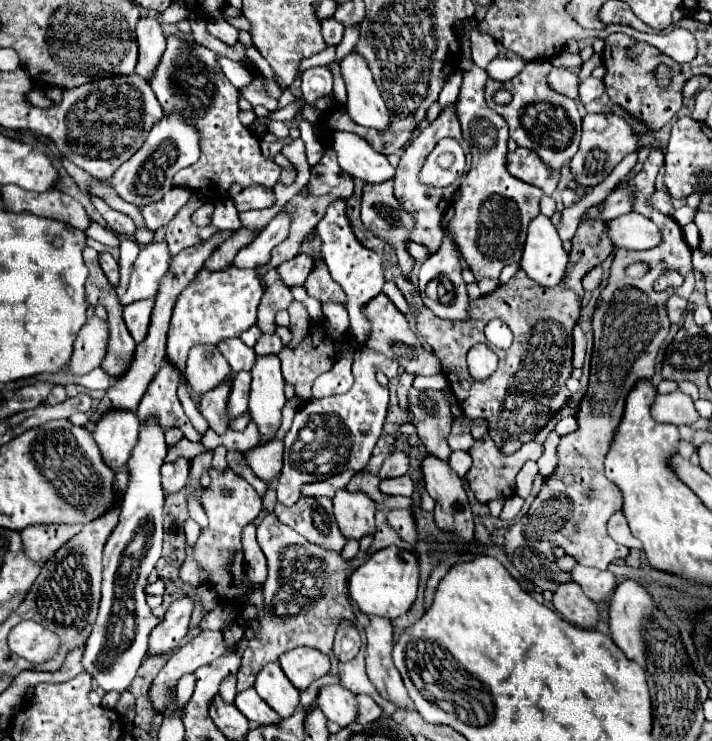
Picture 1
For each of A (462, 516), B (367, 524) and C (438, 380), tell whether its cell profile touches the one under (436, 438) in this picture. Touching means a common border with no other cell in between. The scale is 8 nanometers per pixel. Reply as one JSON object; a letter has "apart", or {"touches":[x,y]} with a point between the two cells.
{"A":{"touches":[437,458]},"B":"apart","C":{"touches":[433,389]}}

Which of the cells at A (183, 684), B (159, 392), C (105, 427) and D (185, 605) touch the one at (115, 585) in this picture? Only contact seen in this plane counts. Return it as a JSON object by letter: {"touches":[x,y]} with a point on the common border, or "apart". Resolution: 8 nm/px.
{"A":"apart","B":{"touches":[155,421]},"C":{"touches":[134,445]},"D":{"touches":[149,634]}}

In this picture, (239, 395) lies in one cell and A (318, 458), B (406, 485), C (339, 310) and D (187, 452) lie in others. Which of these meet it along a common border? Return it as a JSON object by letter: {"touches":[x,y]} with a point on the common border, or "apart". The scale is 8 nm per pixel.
{"A":"apart","B":"apart","C":"apart","D":"apart"}

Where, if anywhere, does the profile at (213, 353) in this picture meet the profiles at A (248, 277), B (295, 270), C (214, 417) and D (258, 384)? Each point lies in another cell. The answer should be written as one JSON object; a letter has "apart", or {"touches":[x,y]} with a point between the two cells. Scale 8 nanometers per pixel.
{"A":{"touches":[192,347]},"B":"apart","C":{"touches":[217,386]},"D":"apart"}

